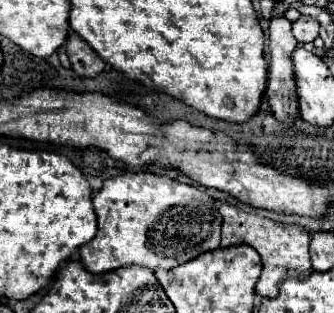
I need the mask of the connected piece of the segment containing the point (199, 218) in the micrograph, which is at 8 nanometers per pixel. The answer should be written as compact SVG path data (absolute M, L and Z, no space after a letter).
M152 172L124 174L104 180L92 204L98 216L98 232L80 248L82 264L90 272L102 274L132 264L150 270L170 270L208 250L220 248L222 216L214 200L198 186Z

